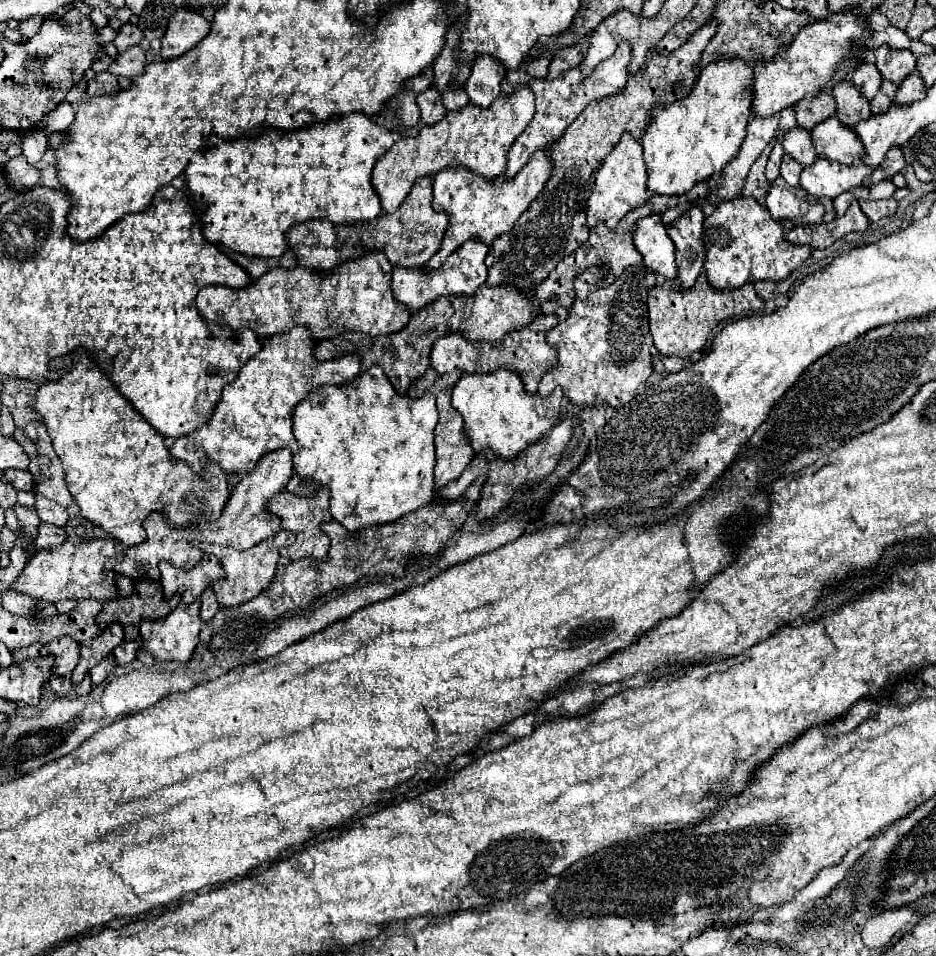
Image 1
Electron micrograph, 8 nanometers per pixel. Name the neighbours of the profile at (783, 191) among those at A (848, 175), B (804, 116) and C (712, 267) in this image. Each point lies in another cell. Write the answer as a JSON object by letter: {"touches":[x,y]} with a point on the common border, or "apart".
{"A":{"touches":[809,193]},"B":"apart","C":{"touches":[769,212]}}

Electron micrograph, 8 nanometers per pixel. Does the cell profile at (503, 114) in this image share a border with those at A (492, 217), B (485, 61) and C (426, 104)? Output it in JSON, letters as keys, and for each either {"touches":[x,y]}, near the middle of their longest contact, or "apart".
{"A":{"touches":[470,171]},"B":{"touches":[485,107]},"C":{"touches":[437,120]}}

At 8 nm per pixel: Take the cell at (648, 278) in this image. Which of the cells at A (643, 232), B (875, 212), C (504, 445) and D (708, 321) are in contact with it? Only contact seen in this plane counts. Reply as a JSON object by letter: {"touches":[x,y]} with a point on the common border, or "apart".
{"A":{"touches":[648,267]},"B":"apart","C":{"touches":[552,392]},"D":{"touches":[647,316]}}

